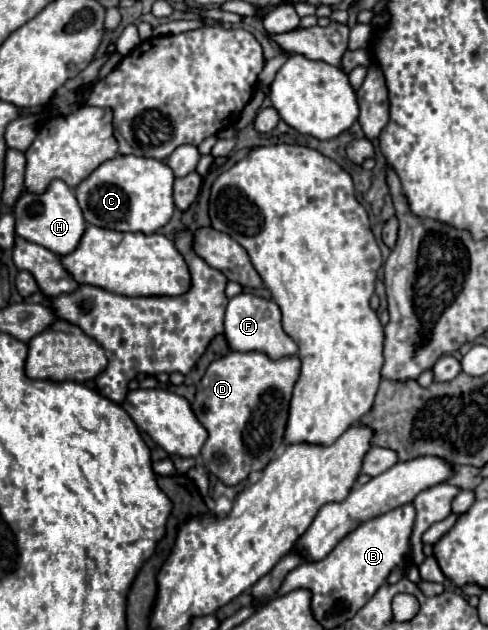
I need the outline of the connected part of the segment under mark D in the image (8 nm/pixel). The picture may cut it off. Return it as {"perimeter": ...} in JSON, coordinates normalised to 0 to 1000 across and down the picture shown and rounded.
{"perimeter":[[[471,559],[426,581],[418,600],[402,616],[393,651],[406,670],[426,686],[426,695],[410,717],[418,740],[426,749],[447,756],[447,762],[455,762],[463,771],[484,771],[488,765],[504,762],[512,749],[541,746],[549,733],[574,717],[582,705],[582,683],[594,654],[598,616],[615,597],[615,583],[615,571],[602,565],[578,571],[553,571],[537,559]]]}

